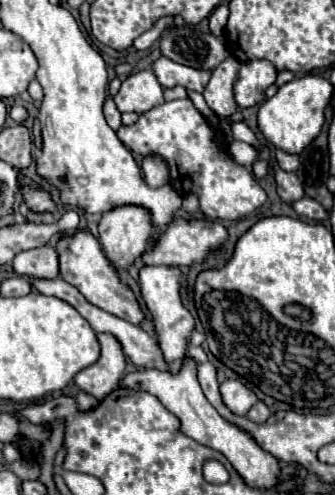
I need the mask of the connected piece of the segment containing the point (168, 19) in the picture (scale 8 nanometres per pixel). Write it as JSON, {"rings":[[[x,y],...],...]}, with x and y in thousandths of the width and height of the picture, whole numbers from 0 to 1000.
{"rings":[[[487,32],[481,40],[469,40],[469,48],[457,48],[457,57],[445,57],[433,69],[421,69],[403,85],[397,85],[397,93],[409,97],[409,101],[445,101],[451,93],[457,93],[457,85],[487,69],[487,61],[504,53],[504,48],[516,48],[516,32]]]}

